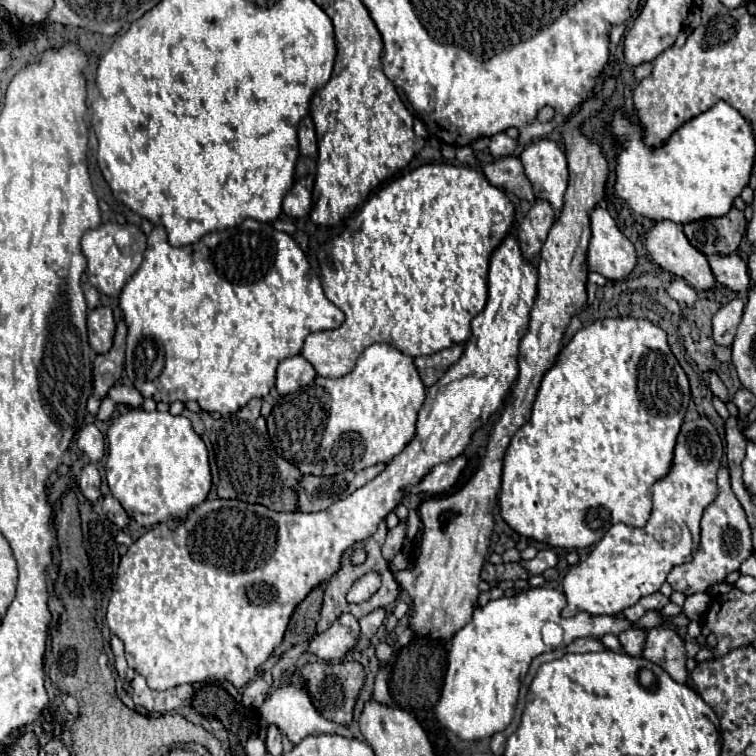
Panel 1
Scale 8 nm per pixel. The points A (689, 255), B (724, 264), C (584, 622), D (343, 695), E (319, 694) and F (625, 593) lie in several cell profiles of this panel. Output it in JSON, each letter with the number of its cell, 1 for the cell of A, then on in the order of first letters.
{"A":1,"B":2,"C":3,"D":4,"E":4,"F":5}

